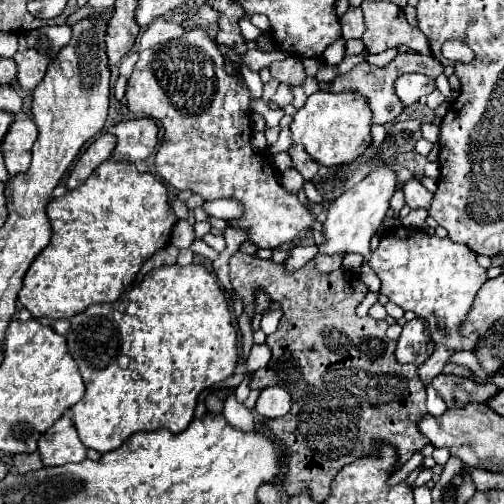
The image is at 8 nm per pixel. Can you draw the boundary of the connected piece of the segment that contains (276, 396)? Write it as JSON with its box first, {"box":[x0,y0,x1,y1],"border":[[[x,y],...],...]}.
{"box":[256,387,290,419],"border":[[[266,387],[256,401],[256,411],[266,419],[282,417],[290,411],[290,395],[282,387]]]}

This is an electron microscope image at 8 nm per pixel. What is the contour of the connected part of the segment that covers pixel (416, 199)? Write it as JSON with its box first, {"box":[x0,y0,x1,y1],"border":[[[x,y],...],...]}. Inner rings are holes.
{"box":[402,177,432,209],"border":[[[416,177],[408,179],[408,181],[402,185],[402,191],[404,191],[404,195],[406,195],[406,203],[408,203],[412,209],[416,209],[416,207],[428,209],[428,207],[430,207],[432,193],[430,193]]]}

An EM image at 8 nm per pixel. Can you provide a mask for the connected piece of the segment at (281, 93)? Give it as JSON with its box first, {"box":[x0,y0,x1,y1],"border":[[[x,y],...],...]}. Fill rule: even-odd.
{"box":[272,85,292,107],"border":[[[280,85],[278,87],[278,91],[274,93],[274,97],[272,97],[272,101],[276,101],[280,107],[284,107],[284,105],[288,105],[288,103],[292,103],[292,93],[290,93],[290,89],[288,89],[288,85]]]}

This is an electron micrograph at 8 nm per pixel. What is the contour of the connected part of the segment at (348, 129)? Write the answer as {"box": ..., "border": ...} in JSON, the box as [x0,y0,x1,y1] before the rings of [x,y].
{"box":[290,91,372,167],"border":[[[318,91],[308,97],[302,109],[296,111],[290,131],[292,131],[294,143],[304,145],[306,153],[318,165],[336,167],[336,165],[352,163],[364,153],[364,149],[372,143],[370,125],[372,125],[372,111],[360,93]]]}

